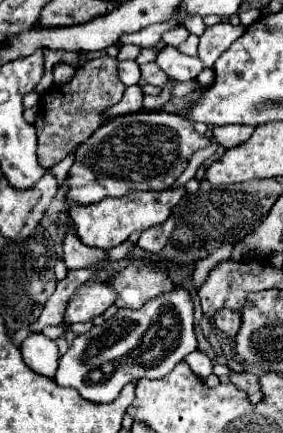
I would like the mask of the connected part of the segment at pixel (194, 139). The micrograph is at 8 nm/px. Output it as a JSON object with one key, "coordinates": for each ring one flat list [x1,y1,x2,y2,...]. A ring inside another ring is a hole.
{"coordinates":[[137,111,129,115,121,115,115,119,105,121,91,139,79,145,75,163,69,171,69,205,71,203,97,203,103,197,123,197,131,189,167,189,171,187,177,177,185,171,191,155,197,149,203,149,209,145,209,139,205,135,199,135,187,119,181,119,177,113,165,113,165,111]]}

